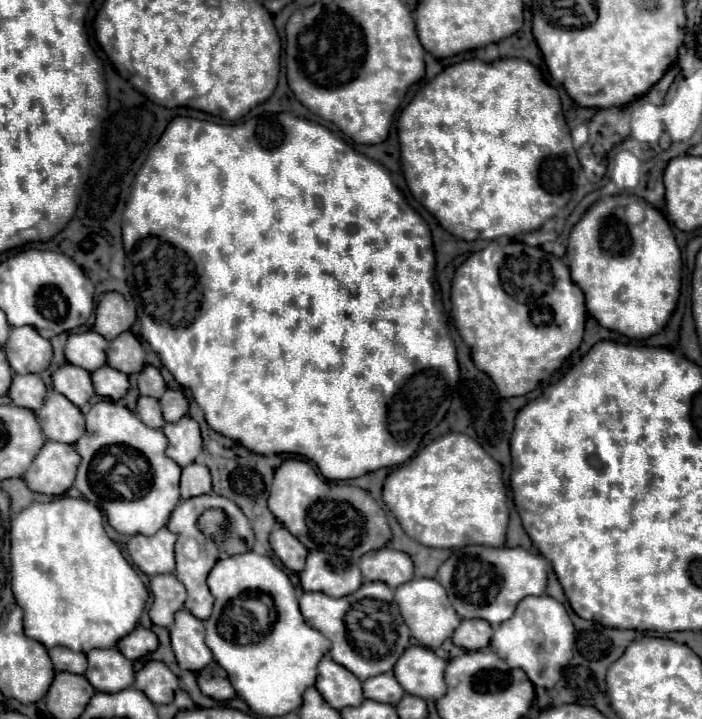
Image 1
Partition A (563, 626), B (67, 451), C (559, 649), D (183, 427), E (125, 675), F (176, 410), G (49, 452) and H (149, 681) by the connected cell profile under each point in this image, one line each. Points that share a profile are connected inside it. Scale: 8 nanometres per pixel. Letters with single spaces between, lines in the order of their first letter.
A C
B G
D
E
F
H

